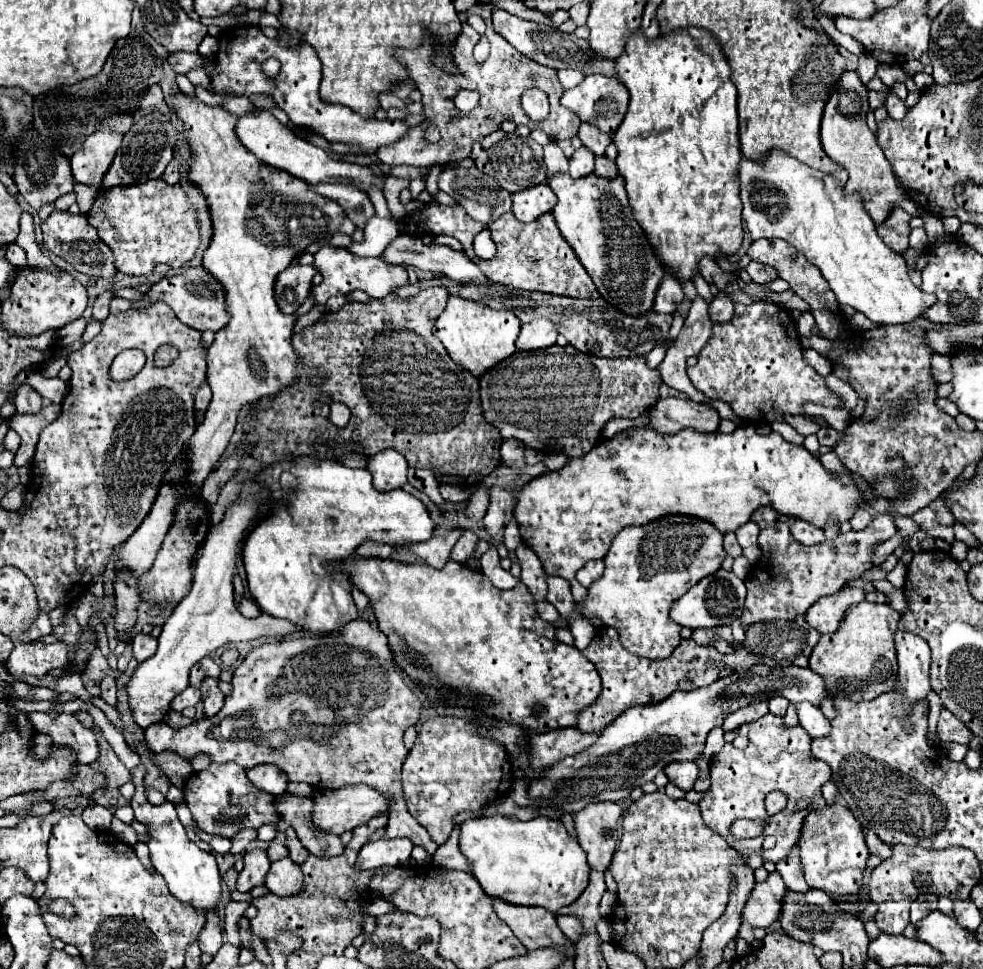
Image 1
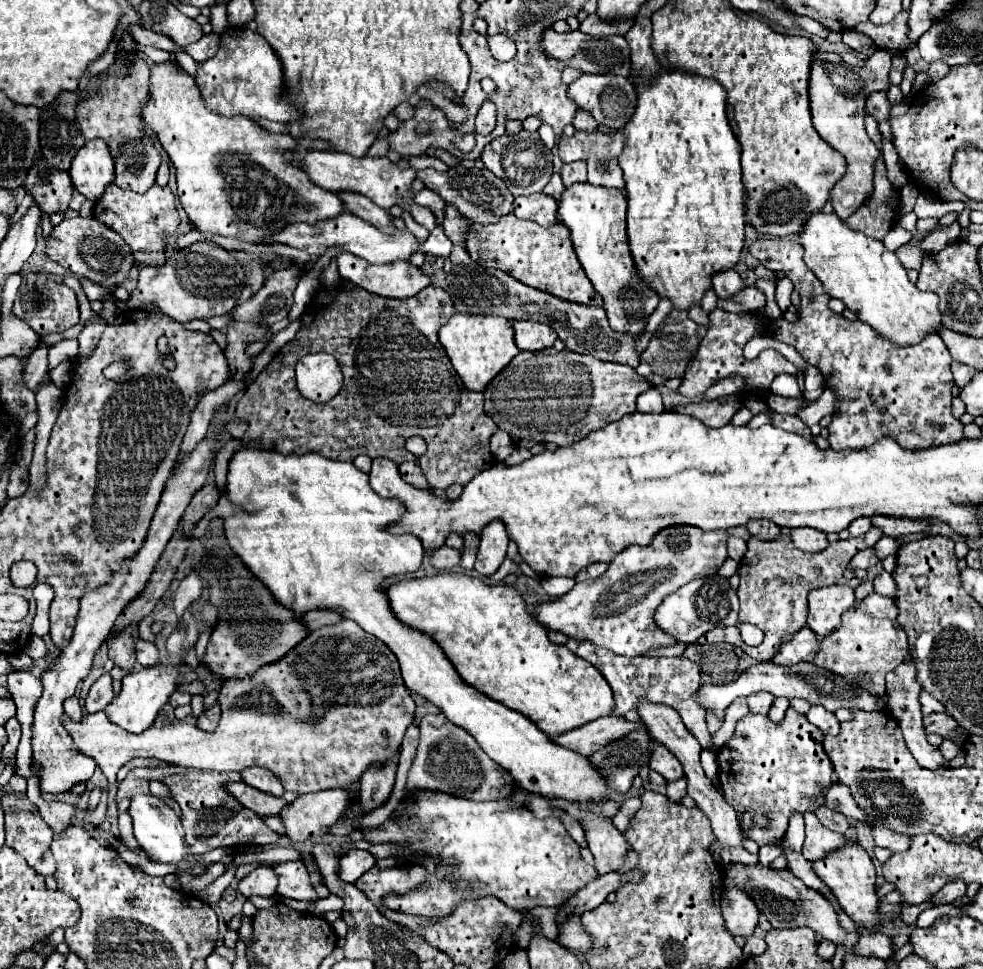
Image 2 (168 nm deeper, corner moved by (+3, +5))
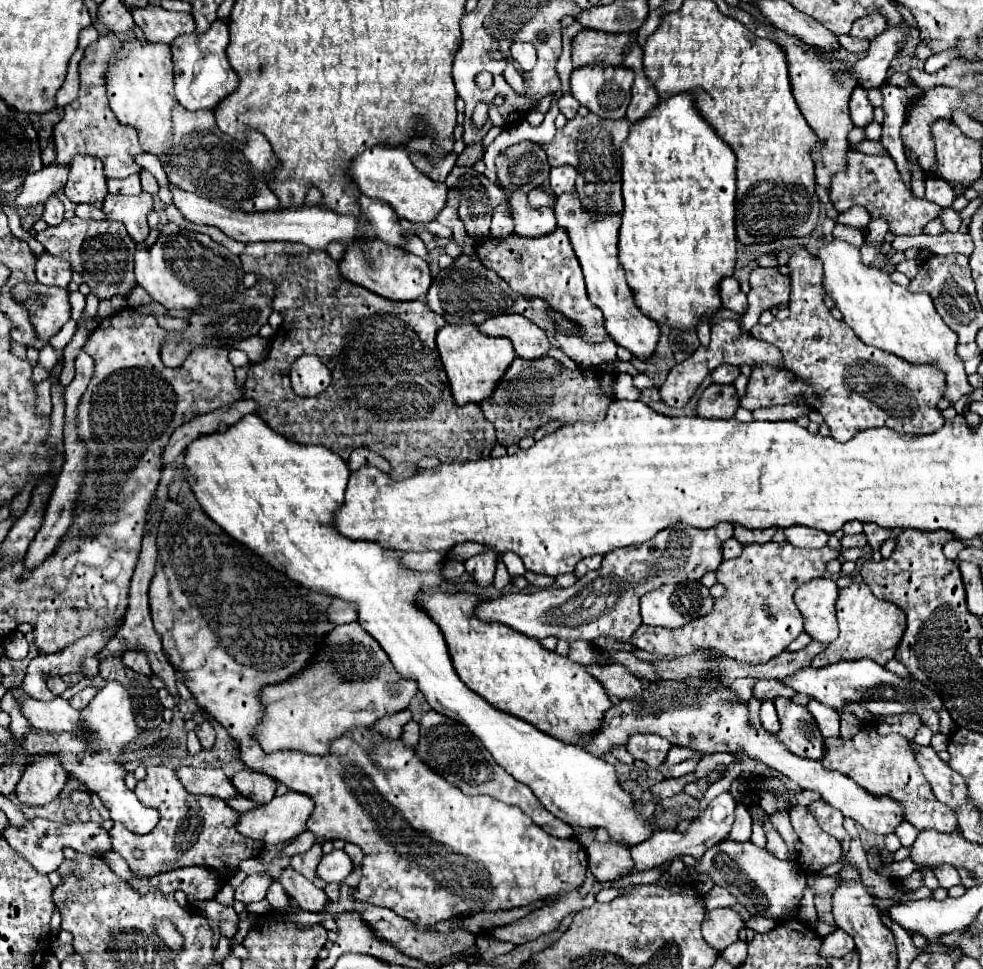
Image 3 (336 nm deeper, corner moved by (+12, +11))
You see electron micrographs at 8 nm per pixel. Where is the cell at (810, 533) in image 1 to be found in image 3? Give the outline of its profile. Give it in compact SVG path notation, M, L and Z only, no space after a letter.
M790 526L784 530L788 542L798 548L812 548L812 530L806 526Z

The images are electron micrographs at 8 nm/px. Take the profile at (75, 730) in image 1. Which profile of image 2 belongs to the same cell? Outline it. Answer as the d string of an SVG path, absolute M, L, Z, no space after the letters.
M69 698L65 704L65 714L71 718L71 720L81 720L83 714L81 714L81 706L77 702L77 698Z

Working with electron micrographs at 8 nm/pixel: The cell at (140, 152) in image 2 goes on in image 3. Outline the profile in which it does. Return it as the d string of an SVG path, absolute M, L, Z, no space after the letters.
M132 174L122 180L108 180L108 192L110 194L124 194L124 196L136 196L142 192L140 188L140 176Z

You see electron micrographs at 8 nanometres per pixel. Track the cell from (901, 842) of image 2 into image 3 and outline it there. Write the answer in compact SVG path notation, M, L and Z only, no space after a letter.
M902 822L902 824L896 828L896 834L898 834L902 846L912 846L912 844L914 844L914 838L918 836L918 832L920 832L920 830L914 828L914 826L910 826L910 822Z

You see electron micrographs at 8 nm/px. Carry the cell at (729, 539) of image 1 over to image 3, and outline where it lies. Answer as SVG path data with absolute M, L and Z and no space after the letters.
M730 538L730 540L726 540L726 542L724 542L722 552L724 552L724 558L726 558L726 560L736 558L736 556L742 552L742 544L740 544L736 538Z

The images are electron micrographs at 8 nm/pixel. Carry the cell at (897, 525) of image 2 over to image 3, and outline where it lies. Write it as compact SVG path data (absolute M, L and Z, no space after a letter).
M864 524L864 534L868 536L868 544L872 546L874 552L878 552L882 542L890 538L890 530L888 528L880 528L876 524Z

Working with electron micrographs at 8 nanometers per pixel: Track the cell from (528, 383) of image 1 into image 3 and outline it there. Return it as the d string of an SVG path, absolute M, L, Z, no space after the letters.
M546 356L538 362L522 360L522 374L514 378L510 376L512 374L506 374L496 386L494 394L480 404L486 420L494 424L498 444L502 446L518 444L524 436L534 436L542 424L552 420L560 420L562 424L572 424L578 420L602 420L606 416L608 404L614 400L614 374L602 368L578 368L574 372L568 368L558 370L558 362Z

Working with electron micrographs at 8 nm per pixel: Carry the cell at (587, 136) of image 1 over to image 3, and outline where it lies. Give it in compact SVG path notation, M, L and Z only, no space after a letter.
M564 94L564 96L558 98L558 108L560 108L560 112L570 120L570 118L576 116L580 104L578 104L578 100L576 100L572 94Z

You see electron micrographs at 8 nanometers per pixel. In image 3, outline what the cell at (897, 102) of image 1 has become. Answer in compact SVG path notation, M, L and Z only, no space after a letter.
M860 86L850 96L850 118L854 126L868 126L872 122L872 106L868 102L866 90Z

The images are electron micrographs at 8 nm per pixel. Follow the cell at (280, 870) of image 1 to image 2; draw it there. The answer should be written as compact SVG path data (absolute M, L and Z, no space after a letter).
M281 862L273 866L273 870L279 876L279 896L295 900L317 900L317 894L309 882L309 874L303 862Z

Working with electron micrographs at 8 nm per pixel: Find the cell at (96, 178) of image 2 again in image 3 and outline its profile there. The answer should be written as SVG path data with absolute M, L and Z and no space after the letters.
M76 156L70 162L70 176L64 186L64 194L74 204L102 206L108 196L102 162L92 156Z

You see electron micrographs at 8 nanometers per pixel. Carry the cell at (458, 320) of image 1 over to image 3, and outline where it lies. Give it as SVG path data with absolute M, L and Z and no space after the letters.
M446 324L436 336L436 346L456 404L470 404L470 402L480 404L482 400L486 400L494 392L494 386L502 380L512 360L516 358L512 342L508 338L484 336L474 324L468 326Z

